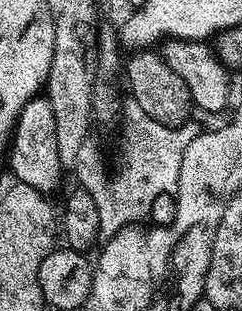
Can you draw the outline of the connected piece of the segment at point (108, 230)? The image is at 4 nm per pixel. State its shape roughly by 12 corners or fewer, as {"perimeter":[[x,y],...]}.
{"perimeter":[[132,97],[107,179],[91,137],[71,168],[105,241],[174,195],[187,145]]}

